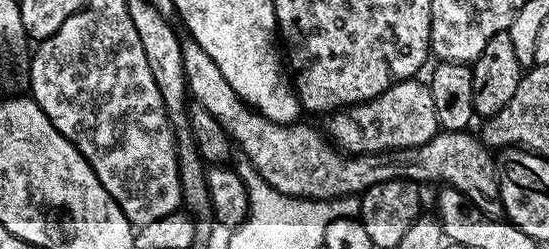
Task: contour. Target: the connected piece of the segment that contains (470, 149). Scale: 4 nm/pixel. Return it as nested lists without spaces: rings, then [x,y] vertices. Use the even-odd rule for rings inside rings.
[[[184,39],[181,54],[185,62],[185,78],[187,79],[187,90],[190,99],[196,104],[205,106],[205,110],[209,110],[209,114],[213,114],[213,118],[217,118],[217,122],[221,122],[221,126],[227,131],[234,145],[238,149],[240,147],[247,155],[244,157],[248,163],[255,167],[256,174],[261,178],[265,178],[265,182],[269,182],[269,186],[273,186],[273,190],[277,190],[281,194],[302,196],[309,200],[333,200],[340,196],[359,196],[369,186],[386,180],[400,179],[416,182],[443,180],[439,182],[442,182],[448,188],[461,190],[461,194],[465,194],[465,198],[469,198],[469,202],[481,209],[485,215],[496,218],[504,215],[496,157],[493,155],[492,149],[488,148],[478,135],[471,136],[470,131],[444,132],[440,130],[429,142],[425,142],[416,148],[403,148],[399,152],[344,154],[336,149],[335,145],[320,129],[319,133],[317,129],[303,124],[304,122],[275,124],[268,116],[264,116],[263,113],[257,112],[245,104],[240,96],[235,93],[233,86],[229,82],[225,82],[225,74],[221,74],[217,62],[213,62],[213,58],[209,58],[209,54],[205,54],[205,50],[201,50],[201,46],[197,46],[195,40]]]

